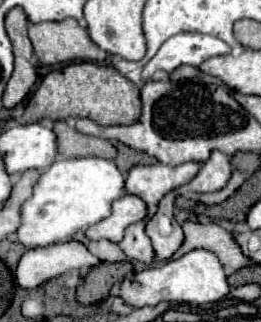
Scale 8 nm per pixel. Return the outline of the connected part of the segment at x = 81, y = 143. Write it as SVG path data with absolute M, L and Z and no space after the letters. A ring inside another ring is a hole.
M56 121L54 131L58 137L58 153L64 159L70 157L102 157L102 159L114 159L116 147L108 139L90 137L78 133L74 127L66 125L66 121Z

